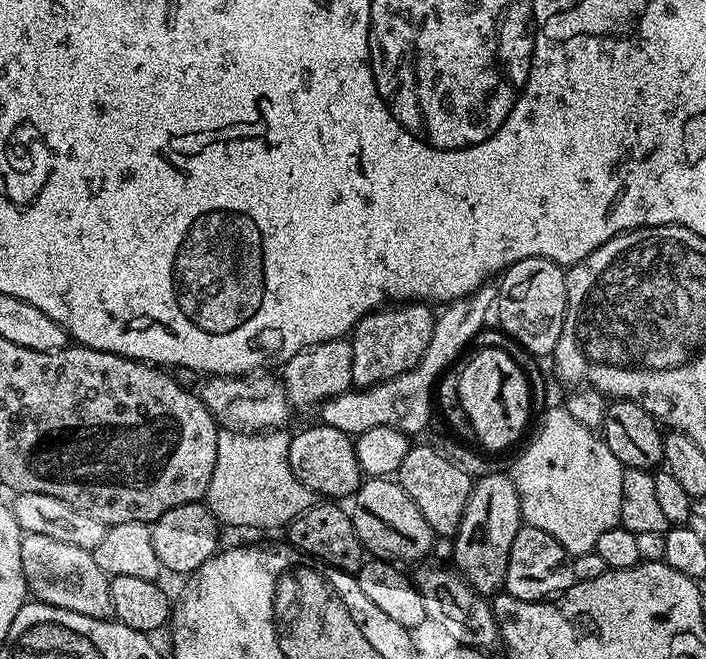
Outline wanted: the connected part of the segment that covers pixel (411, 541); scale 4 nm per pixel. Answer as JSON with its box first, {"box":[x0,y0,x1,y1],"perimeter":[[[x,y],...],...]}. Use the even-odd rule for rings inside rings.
{"box":[350,478,434,560],"perimeter":[[[368,478],[356,489],[350,500],[354,530],[365,549],[381,560],[420,560],[431,553],[434,533],[422,518],[422,510],[414,506],[410,494],[392,478]]]}

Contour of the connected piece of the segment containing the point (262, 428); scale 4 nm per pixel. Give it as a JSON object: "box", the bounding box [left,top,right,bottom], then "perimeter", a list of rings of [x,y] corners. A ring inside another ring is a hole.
{"box":[202,374,294,434],"perimeter":[[[272,374],[214,376],[205,381],[202,399],[221,429],[263,434],[269,430],[283,429],[288,415],[293,415],[294,409],[288,402],[283,379],[276,377],[275,380]]]}

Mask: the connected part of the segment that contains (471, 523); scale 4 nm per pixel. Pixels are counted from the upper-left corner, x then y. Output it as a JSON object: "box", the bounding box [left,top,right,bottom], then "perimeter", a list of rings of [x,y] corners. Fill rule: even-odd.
{"box":[453,472,520,598],"perimeter":[[[492,472],[481,480],[477,479],[456,531],[453,550],[455,567],[481,596],[488,598],[503,589],[510,546],[514,546],[514,534],[518,534],[520,527],[520,499],[511,475]]]}

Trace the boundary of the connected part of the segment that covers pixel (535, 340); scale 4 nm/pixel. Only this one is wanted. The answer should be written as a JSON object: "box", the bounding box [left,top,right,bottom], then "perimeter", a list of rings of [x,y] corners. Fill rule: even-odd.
{"box":[494,258,568,357],"perimeter":[[[522,258],[504,269],[499,280],[494,316],[500,319],[505,334],[513,336],[530,355],[551,357],[552,351],[558,346],[558,338],[562,338],[562,322],[566,322],[568,295],[565,269],[546,258]]]}

